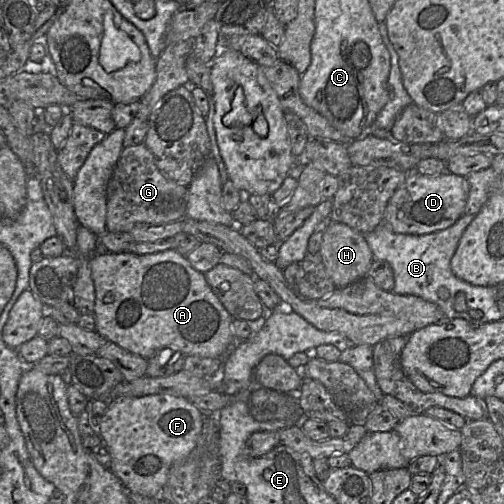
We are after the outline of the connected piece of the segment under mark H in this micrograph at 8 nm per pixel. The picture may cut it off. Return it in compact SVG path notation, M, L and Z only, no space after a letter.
M333 220L324 230L319 253L337 289L366 277L374 259L363 234Z

